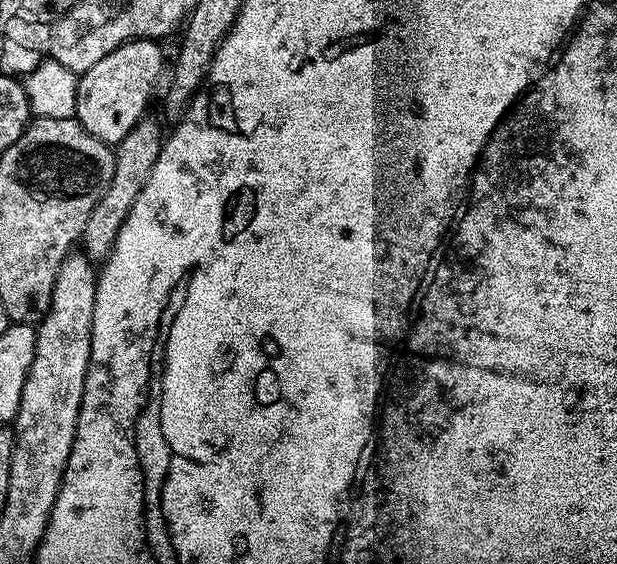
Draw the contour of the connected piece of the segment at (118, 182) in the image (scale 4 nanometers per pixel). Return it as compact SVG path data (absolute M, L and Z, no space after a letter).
M152 116L141 118L138 125L130 128L130 132L126 132L126 136L120 142L115 143L114 176L110 180L102 200L98 200L98 204L94 204L94 212L90 212L90 220L86 220L84 229L82 253L87 256L89 262L103 264L112 254L114 240L118 236L134 200L138 200L138 192L142 192L142 188L150 176L150 168L154 168L154 160L158 160L161 145L160 126L152 119Z

